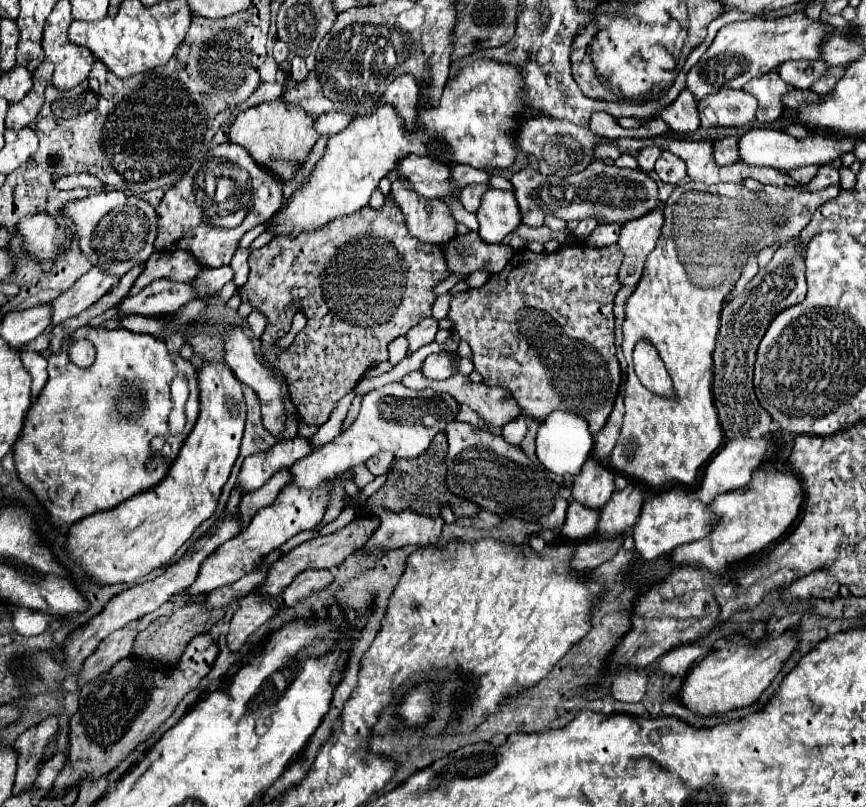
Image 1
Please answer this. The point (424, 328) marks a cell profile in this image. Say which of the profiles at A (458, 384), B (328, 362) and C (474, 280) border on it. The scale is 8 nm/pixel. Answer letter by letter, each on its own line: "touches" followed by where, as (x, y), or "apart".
A: apart
B: touches (417, 323)
C: apart

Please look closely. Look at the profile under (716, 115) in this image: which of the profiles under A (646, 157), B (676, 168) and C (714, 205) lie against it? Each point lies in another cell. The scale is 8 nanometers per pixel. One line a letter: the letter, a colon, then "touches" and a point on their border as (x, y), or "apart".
A: apart
B: apart
C: apart

